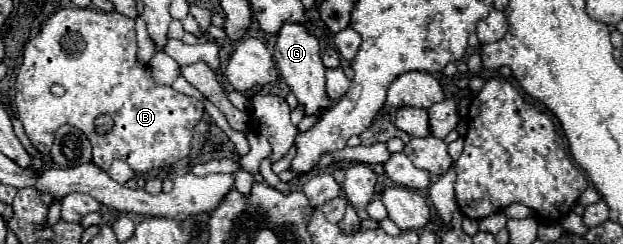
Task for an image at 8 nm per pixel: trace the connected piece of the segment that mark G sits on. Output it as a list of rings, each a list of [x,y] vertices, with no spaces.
[[[284,24],[282,30],[278,32],[276,40],[276,52],[274,52],[276,66],[288,84],[288,88],[296,94],[298,104],[304,106],[306,116],[322,116],[326,110],[332,106],[332,100],[326,94],[326,78],[324,78],[324,64],[320,60],[320,48],[318,40],[308,32],[306,26],[302,24]]]

